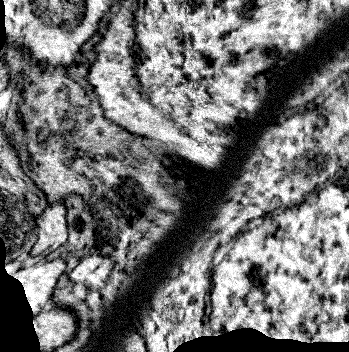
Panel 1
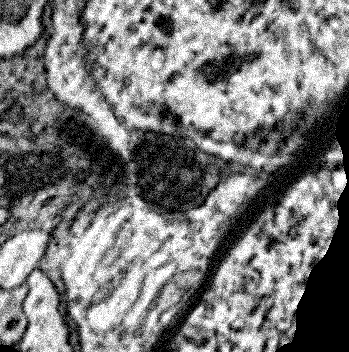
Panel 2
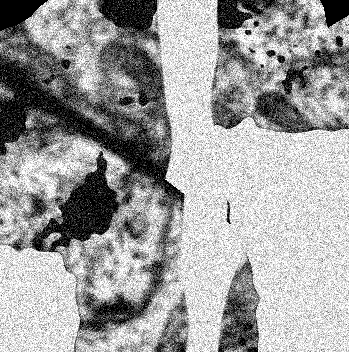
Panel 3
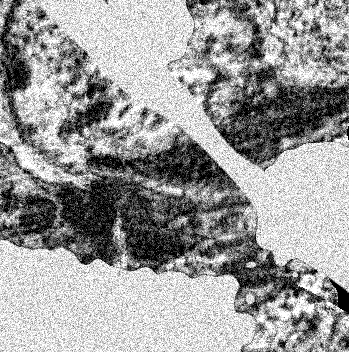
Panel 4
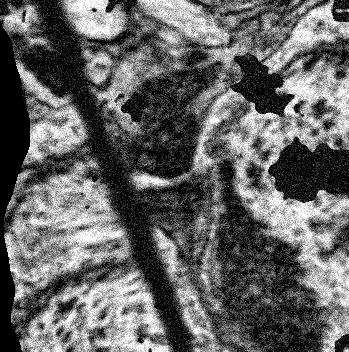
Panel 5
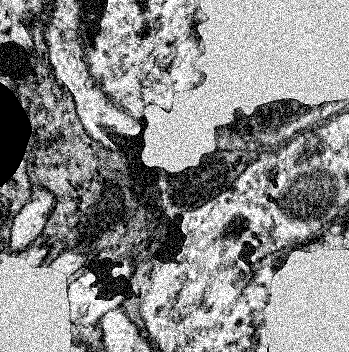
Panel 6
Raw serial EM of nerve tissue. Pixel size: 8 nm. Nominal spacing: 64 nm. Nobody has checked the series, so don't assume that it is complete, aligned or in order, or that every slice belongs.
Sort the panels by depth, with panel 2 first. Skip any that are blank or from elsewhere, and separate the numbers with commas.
2, 1, 6, 4, 3, 5

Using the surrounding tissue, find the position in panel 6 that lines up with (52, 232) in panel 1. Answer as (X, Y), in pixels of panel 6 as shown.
(28, 231)

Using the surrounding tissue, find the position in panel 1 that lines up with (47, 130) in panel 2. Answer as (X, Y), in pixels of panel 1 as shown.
(117, 157)

